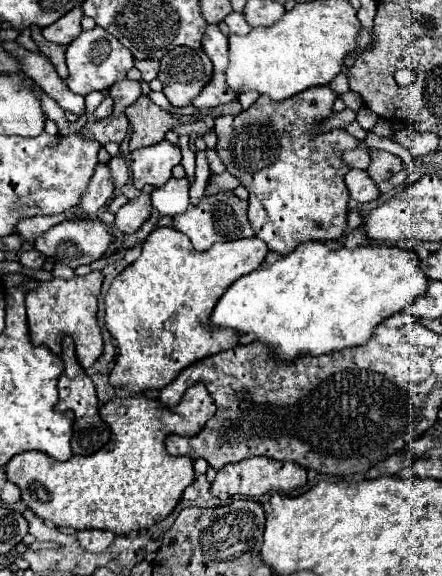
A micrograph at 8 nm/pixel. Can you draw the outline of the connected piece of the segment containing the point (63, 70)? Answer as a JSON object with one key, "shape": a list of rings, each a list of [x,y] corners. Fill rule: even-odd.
{"shape":[[[37,26],[31,28],[31,38],[33,38],[33,42],[39,46],[39,50],[55,64],[59,76],[61,76],[61,78],[67,78],[67,66],[65,66],[65,50],[63,50],[63,46],[57,46],[57,44],[47,42]]]}

